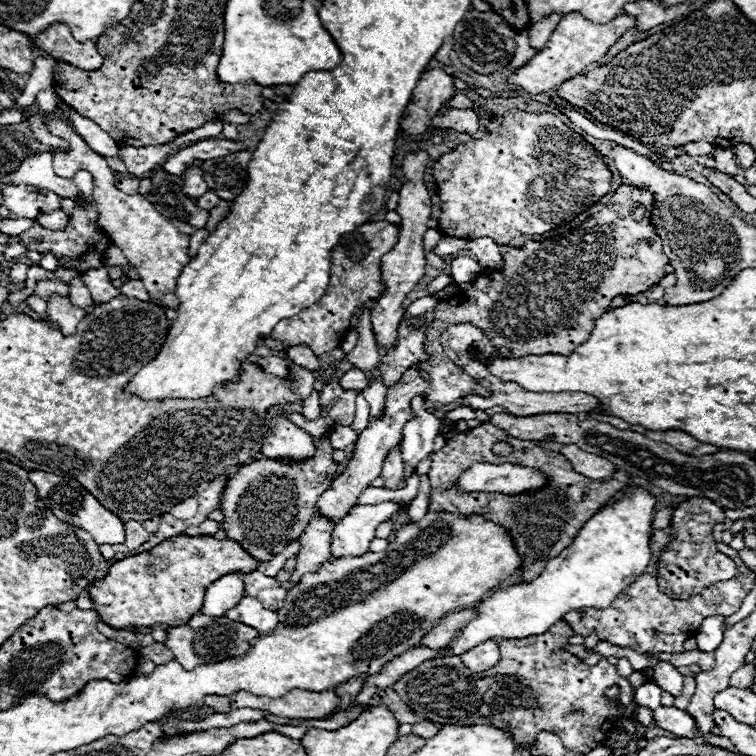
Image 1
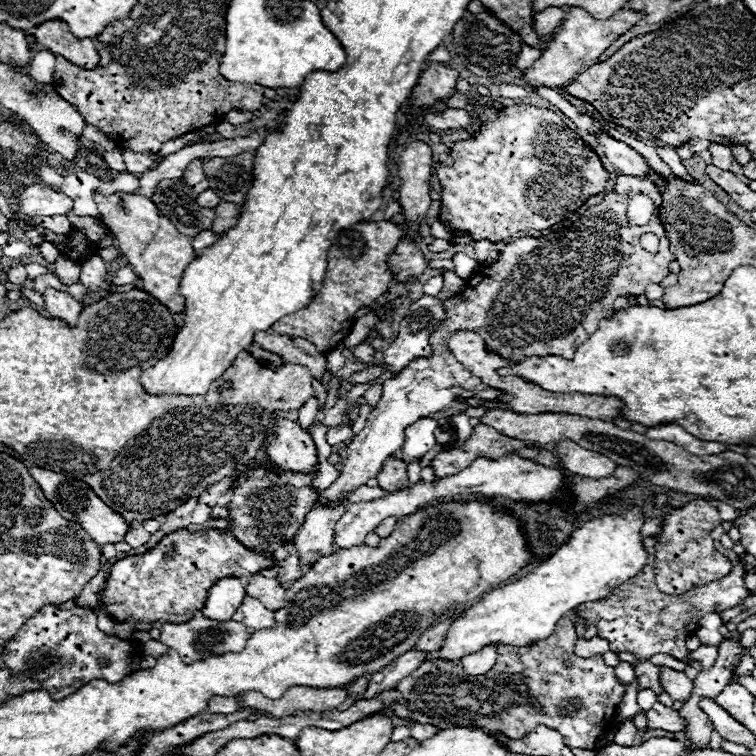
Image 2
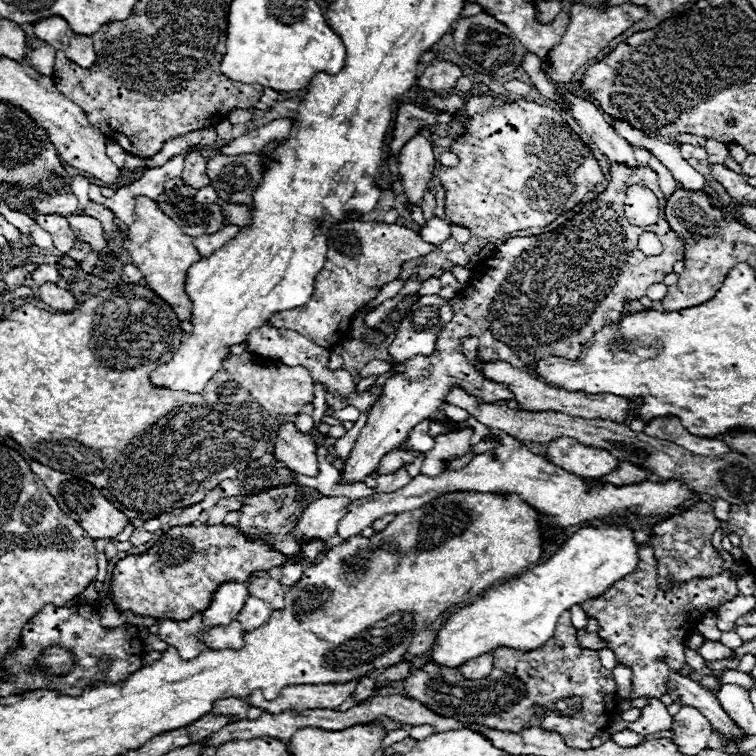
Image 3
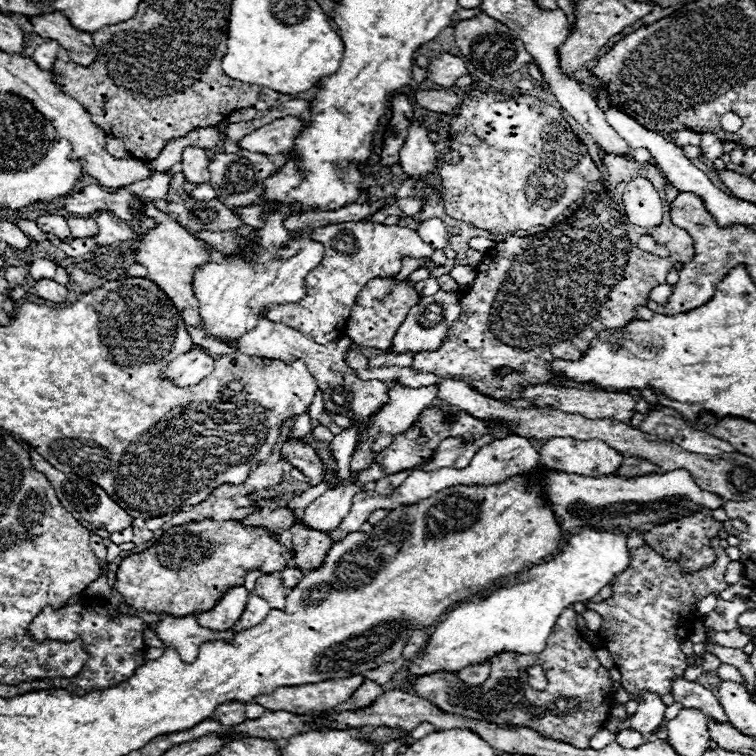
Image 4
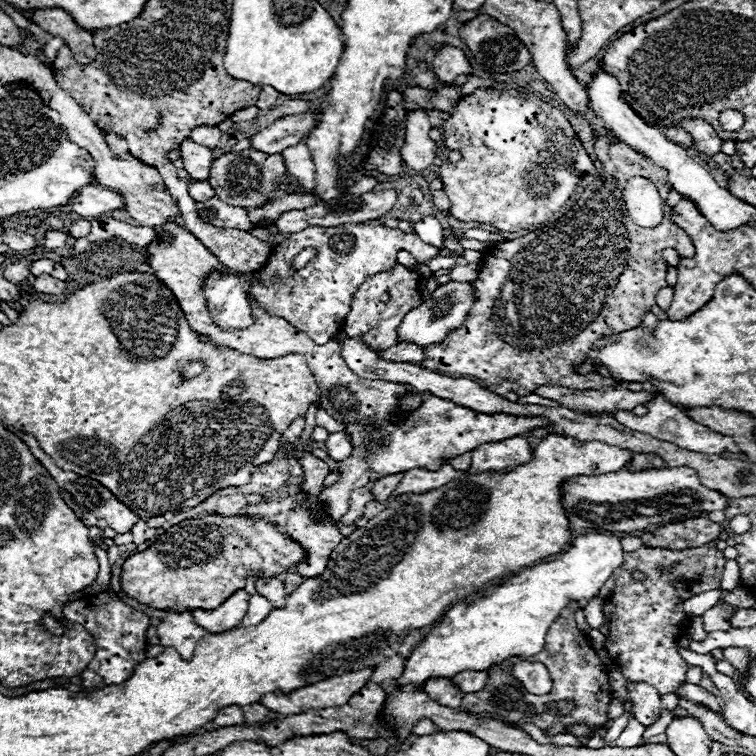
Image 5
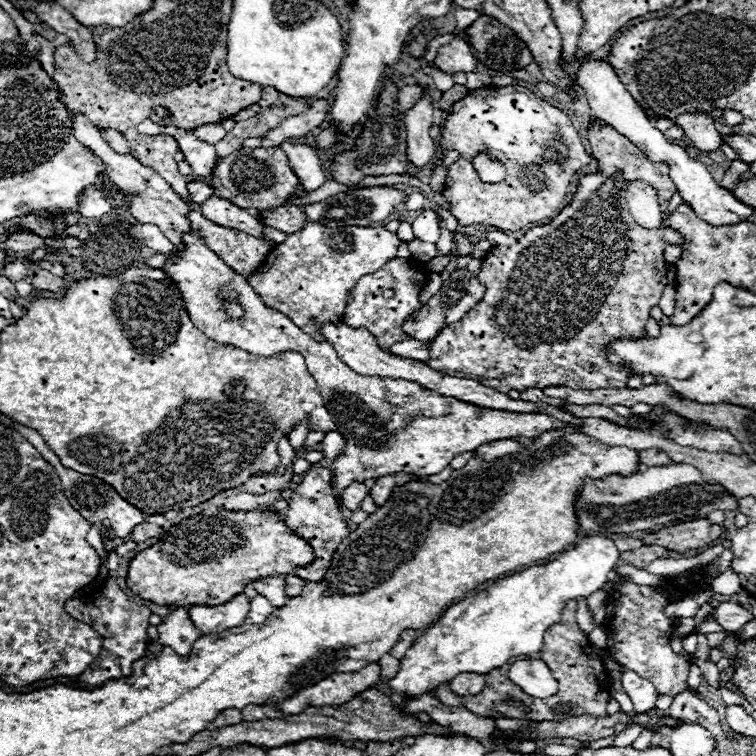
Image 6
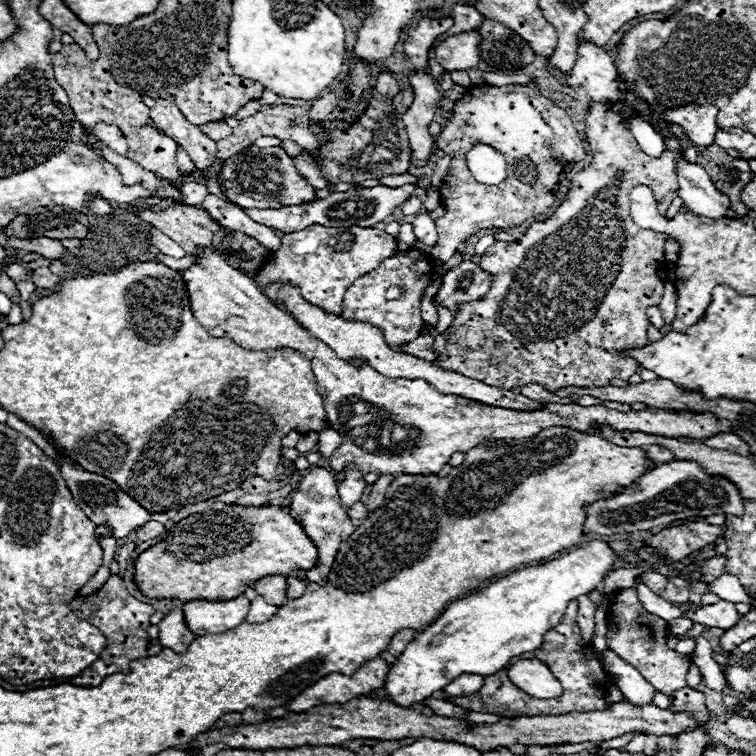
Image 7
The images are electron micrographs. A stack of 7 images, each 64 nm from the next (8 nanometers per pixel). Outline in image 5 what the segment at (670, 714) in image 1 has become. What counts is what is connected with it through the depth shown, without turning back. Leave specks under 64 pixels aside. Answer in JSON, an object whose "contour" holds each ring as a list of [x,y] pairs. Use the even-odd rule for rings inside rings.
{"contour":[[[630,682],[626,684],[630,702],[634,706],[634,716],[644,726],[650,726],[660,716],[660,694],[654,686],[648,686],[646,682]]]}

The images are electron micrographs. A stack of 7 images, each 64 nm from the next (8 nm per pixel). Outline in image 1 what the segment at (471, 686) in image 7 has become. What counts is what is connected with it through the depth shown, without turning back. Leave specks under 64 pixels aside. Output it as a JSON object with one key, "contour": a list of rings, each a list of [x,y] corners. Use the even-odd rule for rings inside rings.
{"contour":[[[486,640],[480,646],[476,646],[474,650],[466,652],[460,656],[464,666],[468,666],[472,672],[484,672],[492,666],[496,666],[496,662],[500,660],[500,650],[498,650],[498,642],[494,640]]]}

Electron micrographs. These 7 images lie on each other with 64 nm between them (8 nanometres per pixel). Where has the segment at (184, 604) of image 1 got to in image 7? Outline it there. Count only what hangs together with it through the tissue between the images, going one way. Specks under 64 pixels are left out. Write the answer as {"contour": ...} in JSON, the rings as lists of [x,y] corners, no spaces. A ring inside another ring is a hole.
{"contour":[[[216,502],[214,508],[206,512],[190,514],[174,524],[172,530],[166,530],[158,544],[138,556],[134,582],[148,598],[178,598],[182,602],[230,600],[252,586],[256,578],[264,578],[264,574],[288,576],[294,570],[312,570],[318,562],[318,548],[288,510],[288,506],[236,506]]]}

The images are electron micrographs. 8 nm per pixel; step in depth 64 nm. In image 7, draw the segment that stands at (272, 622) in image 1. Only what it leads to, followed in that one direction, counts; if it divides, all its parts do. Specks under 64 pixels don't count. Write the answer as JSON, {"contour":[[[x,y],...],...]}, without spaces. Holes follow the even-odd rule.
{"contour":[[[258,596],[258,598],[252,600],[252,604],[250,604],[246,622],[250,622],[250,624],[264,624],[264,622],[268,622],[276,612],[278,612],[278,606],[272,606],[272,604],[268,604],[262,596]]]}

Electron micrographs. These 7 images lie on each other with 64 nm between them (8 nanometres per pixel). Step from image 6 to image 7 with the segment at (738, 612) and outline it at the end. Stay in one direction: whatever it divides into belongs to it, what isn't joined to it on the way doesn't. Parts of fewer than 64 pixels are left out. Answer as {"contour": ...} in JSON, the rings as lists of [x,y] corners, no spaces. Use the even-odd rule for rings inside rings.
{"contour":[[[718,600],[716,604],[704,604],[702,608],[698,608],[694,602],[684,602],[684,604],[676,604],[672,602],[672,606],[688,606],[690,612],[684,614],[684,618],[692,620],[694,624],[702,624],[702,626],[708,626],[708,628],[730,628],[734,626],[742,614],[736,612],[734,608],[734,602],[726,602],[726,600]]]}

